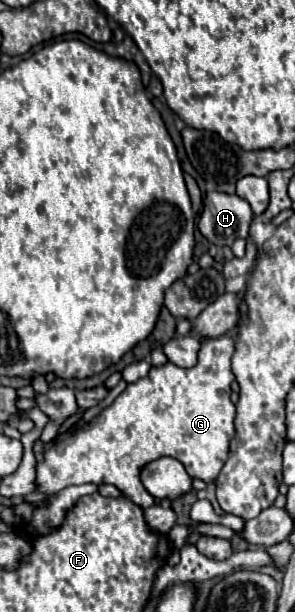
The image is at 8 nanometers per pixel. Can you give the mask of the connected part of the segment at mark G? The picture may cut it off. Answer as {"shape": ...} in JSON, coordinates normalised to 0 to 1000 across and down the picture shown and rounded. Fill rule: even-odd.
{"shape":[[[753,546],[739,552],[685,552],[671,595],[651,601],[603,601],[590,595],[549,595],[529,601],[515,598],[495,618],[434,627],[427,637],[325,683],[251,706],[217,706],[197,722],[163,739],[149,739],[149,755],[122,761],[129,801],[142,801],[149,807],[190,807],[244,791],[386,791],[454,824],[468,824],[475,830],[502,830],[522,824],[522,814],[475,788],[475,765],[542,745],[583,745],[610,752],[651,781],[725,788],[773,748],[773,729],[793,712],[800,663],[780,654],[780,627],[793,624],[780,585],[793,572],[800,559],[786,546]]]}

